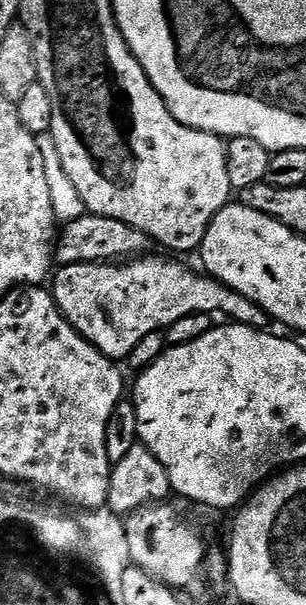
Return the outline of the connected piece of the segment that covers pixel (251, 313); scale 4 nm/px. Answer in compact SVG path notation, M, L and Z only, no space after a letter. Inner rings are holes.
M147 257L131 263L65 265L57 268L51 278L50 292L56 300L56 306L80 335L102 355L126 359L134 347L146 339L146 335L166 331L178 323L178 319L191 313L225 313L228 316L225 318L242 325L251 325L253 329L269 328L268 314L241 293L235 293L207 275L191 273L186 266L176 261Z

